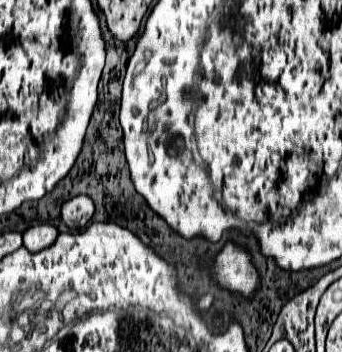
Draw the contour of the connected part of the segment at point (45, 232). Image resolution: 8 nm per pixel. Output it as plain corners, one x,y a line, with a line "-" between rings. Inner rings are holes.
38,224
38,226
32,226
24,232
24,246
30,252
40,252
40,250
52,246
56,236
58,236
58,230
54,226

